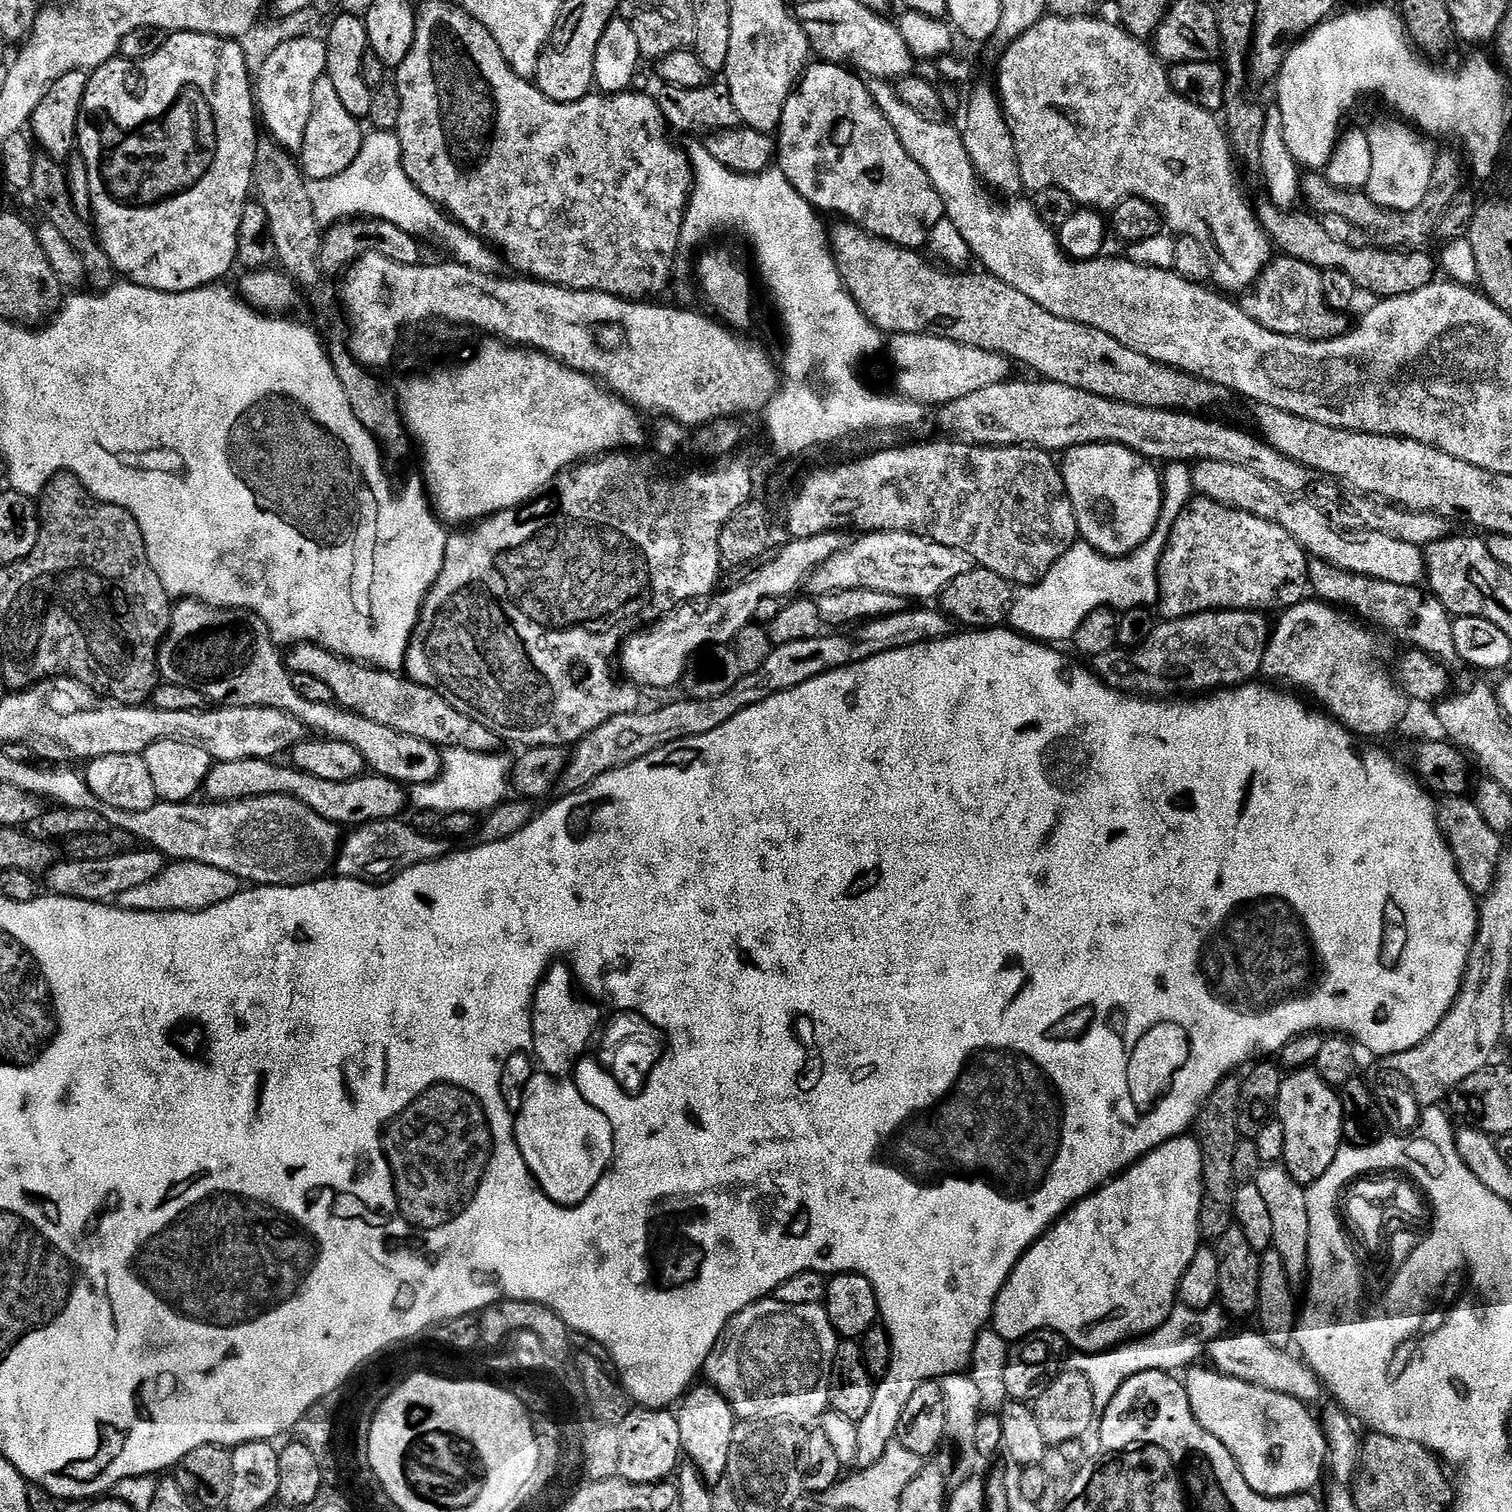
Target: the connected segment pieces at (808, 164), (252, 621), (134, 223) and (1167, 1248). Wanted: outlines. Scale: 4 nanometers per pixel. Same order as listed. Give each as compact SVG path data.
M816 62L805 71L794 95L786 102L784 113L780 119L778 129L779 171L784 172L786 178L794 186L794 190L798 190L798 194L802 194L802 198L806 198L806 202L810 202L812 207L821 213L837 212L837 214L840 215L837 217L858 224L865 232L870 232L873 236L879 236L882 240L889 240L891 244L897 244L899 248L910 248L913 250L923 249L923 244L927 245L929 243L932 231L938 226L938 222L945 219L944 199L939 196L938 190L932 185L926 170L907 152L899 140L898 134L895 133L890 122L884 117L883 111L880 110L876 104L873 89L868 89L867 86L859 80L861 77L857 75L855 71L852 71L853 73L847 72L844 68L847 67L841 66L836 62Z
M184 598L172 609L172 629L168 632L160 647L160 672L169 684L190 686L190 690L198 690L205 701L216 706L229 708L277 708L288 712L301 720L305 729L314 731L321 737L338 742L346 742L354 746L362 754L367 767L375 775L397 780L399 784L428 784L439 780L442 771L442 752L436 745L422 738L410 738L410 734L402 734L390 726L382 726L378 722L368 720L356 712L350 712L335 703L319 704L306 702L292 681L293 673L286 667L285 657L280 656L281 649L272 638L272 631L266 622L254 612L233 610L231 608L215 608L213 604L205 604L202 600Z
M173 32L169 35L165 45L162 46L152 57L146 57L145 60L127 60L123 58L113 58L102 67L95 69L91 73L88 82L88 93L84 96L84 111L80 117L80 130L78 133L78 152L84 155L84 164L88 167L88 192L92 195L92 208L96 211L96 220L94 219L94 228L98 233L100 244L106 250L106 254L110 254L110 262L114 262L117 273L121 277L127 278L133 284L141 284L147 288L153 288L159 292L189 292L190 290L198 290L199 288L207 288L215 285L232 267L236 268L239 254L239 234L242 226L243 210L249 204L250 195L248 191L254 188L255 173L255 152L258 143L256 137L256 124L258 128L258 105L254 99L254 80L248 77L248 69L250 63L244 56L243 48L235 40L225 40L222 36L207 36L201 32Z
M1185 1134L1157 1146L1154 1151L1140 1157L1131 1168L1121 1171L1119 1175L1097 1188L1090 1196L1085 1196L1075 1206L1068 1209L1016 1264L1016 1269L1005 1282L1004 1289L996 1300L990 1321L994 1331L1009 1342L1019 1342L1037 1332L1058 1332L1073 1349L1081 1348L1084 1354L1109 1351L1125 1342L1143 1338L1149 1332L1155 1332L1168 1320L1172 1309L1177 1307L1180 1280L1186 1274L1190 1262L1194 1262L1197 1252L1202 1247L1200 1234L1200 1211L1204 1205L1204 1150L1195 1135Z

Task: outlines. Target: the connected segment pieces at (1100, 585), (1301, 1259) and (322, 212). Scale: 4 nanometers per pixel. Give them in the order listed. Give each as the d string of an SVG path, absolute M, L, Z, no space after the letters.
M1160 538L1153 539L1144 545L1138 552L1123 558L1104 556L1090 545L1077 542L1072 549L1048 571L1046 578L1038 584L1021 587L1012 597L1012 609L1008 615L1007 623L1022 636L1029 640L1041 642L1056 642L1052 640L1071 641L1076 631L1083 624L1089 614L1100 608L1113 610L1144 610L1155 605L1160 599L1160 577L1158 569L1162 553L1166 547L1165 541Z
M1264 1166L1256 1176L1256 1188L1264 1199L1268 1220L1272 1223L1271 1247L1286 1262L1286 1274L1294 1286L1300 1286L1310 1276L1310 1214L1308 1213L1308 1194L1305 1185L1289 1174L1283 1166Z
M369 131L364 137L358 158L346 171L334 178L311 181L308 190L314 214L321 225L336 226L353 218L392 224L409 237L433 236L452 255L449 257L455 263L470 270L478 270L478 274L494 276L501 271L501 257L485 241L445 215L414 186L404 169L402 146L396 132Z

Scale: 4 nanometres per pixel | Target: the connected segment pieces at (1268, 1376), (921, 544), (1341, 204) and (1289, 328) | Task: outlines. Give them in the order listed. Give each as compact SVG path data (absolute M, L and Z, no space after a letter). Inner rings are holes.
M1240 1332L1237 1336L1217 1335L1206 1348L1206 1356L1213 1360L1209 1361L1216 1371L1238 1378L1242 1382L1257 1384L1266 1390L1274 1390L1278 1394L1286 1394L1303 1404L1316 1406L1324 1392L1326 1396L1326 1385L1319 1374L1299 1355L1291 1356L1287 1347L1275 1344L1267 1336L1256 1332Z
M870 532L859 537L861 540L857 542L857 544L852 545L852 543L845 547L843 552L838 553L834 558L830 559L825 563L822 567L820 567L819 571L815 573L810 581L810 588L813 588L816 591L816 594L827 594L830 592L845 592L846 590L850 590L851 588L863 588L865 586L870 585L874 590L882 590L883 592L889 592L890 594L898 594L899 596L903 596L905 598L911 598L913 596L913 601L916 602L924 602L927 596L936 596L939 597L941 593L943 593L945 588L948 588L950 582L954 580L954 578L961 577L962 574L966 574L971 572L974 567L974 561L972 557L966 554L964 551L959 551L956 548L942 546L941 544L935 544L934 541L929 540L922 536L916 536L912 532Z
M1439 153L1430 178L1428 199L1410 212L1396 212L1384 209L1373 202L1365 191L1344 191L1330 183L1325 175L1318 172L1307 173L1302 180L1302 194L1308 200L1313 213L1324 217L1330 214L1344 216L1357 231L1368 232L1375 247L1391 251L1423 251L1439 235L1439 227L1450 205L1460 193L1465 191L1466 176L1458 159L1452 154Z
M1281 255L1269 263L1251 290L1239 297L1240 309L1250 314L1258 326L1266 326L1266 330L1274 334L1293 336L1299 340L1336 340L1350 331L1349 317L1327 304L1321 273L1321 269L1313 264Z

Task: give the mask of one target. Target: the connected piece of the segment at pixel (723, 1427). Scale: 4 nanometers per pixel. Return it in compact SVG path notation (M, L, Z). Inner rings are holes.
M704 1382L701 1388L693 1387L683 1397L679 1408L678 1419L684 1443L683 1455L687 1459L688 1456L692 1459L689 1461L699 1469L709 1485L719 1485L727 1477L728 1466L734 1457L734 1449L737 1447L738 1417L736 1411L733 1410L729 1400L708 1382Z

